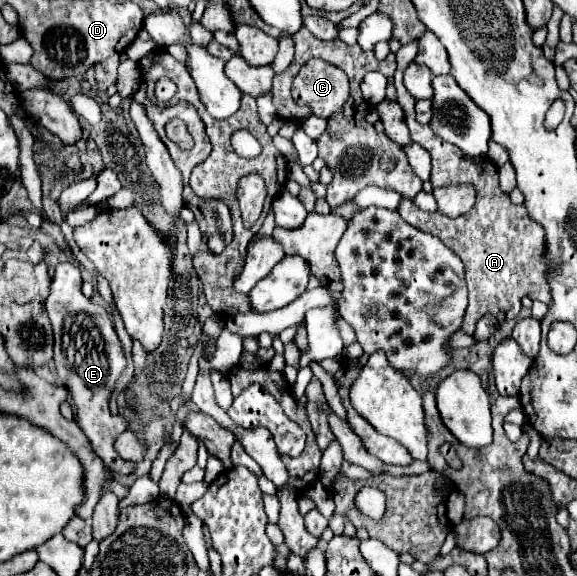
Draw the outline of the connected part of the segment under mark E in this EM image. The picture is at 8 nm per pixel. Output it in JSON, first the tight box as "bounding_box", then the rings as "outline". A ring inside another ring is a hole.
{"bounding_box":[46,263,134,473],"outline":[[[60,263],[56,267],[56,275],[52,279],[52,291],[46,299],[46,311],[54,329],[54,363],[56,373],[64,381],[66,389],[74,397],[78,405],[78,421],[84,435],[90,439],[94,453],[104,461],[106,467],[118,473],[132,473],[134,463],[124,461],[114,451],[114,439],[126,431],[126,419],[122,415],[112,415],[108,409],[110,393],[116,387],[116,379],[126,367],[126,359],[122,353],[120,339],[116,335],[114,323],[108,317],[106,309],[100,305],[92,305],[80,291],[82,277],[80,269],[72,263]]]}

